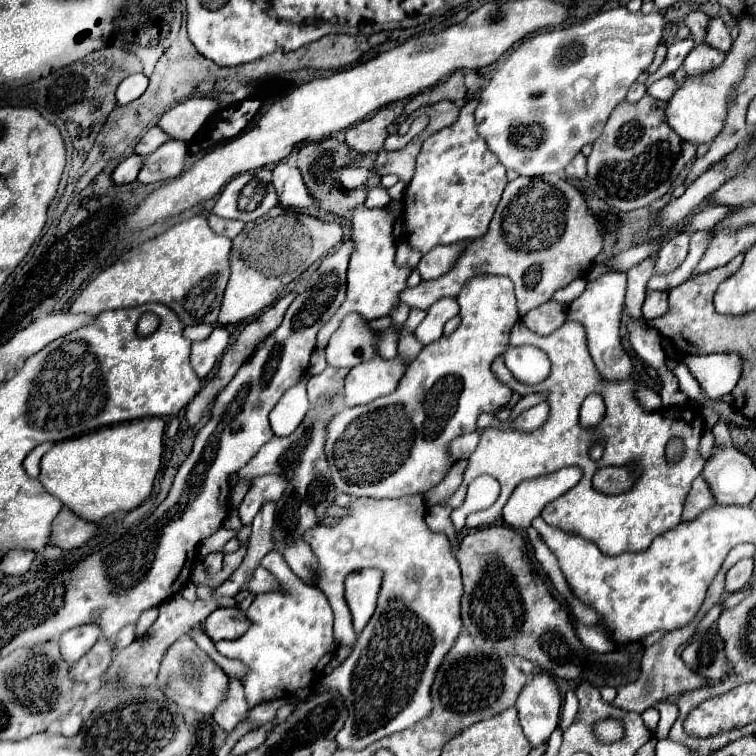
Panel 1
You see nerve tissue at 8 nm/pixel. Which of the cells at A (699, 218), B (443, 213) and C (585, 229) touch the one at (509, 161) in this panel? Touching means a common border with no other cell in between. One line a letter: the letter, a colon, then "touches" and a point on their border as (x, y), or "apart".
A: apart
B: touches (484, 138)
C: touches (540, 174)

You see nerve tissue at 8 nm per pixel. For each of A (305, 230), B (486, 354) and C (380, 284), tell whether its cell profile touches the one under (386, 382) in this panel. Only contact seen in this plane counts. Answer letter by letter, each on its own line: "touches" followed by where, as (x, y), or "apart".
A: apart
B: touches (381, 396)
C: apart

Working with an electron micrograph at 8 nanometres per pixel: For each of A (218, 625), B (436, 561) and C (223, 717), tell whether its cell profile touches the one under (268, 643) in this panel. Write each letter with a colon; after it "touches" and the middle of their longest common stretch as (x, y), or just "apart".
A: touches (243, 634)
B: touches (330, 608)
C: touches (244, 694)

